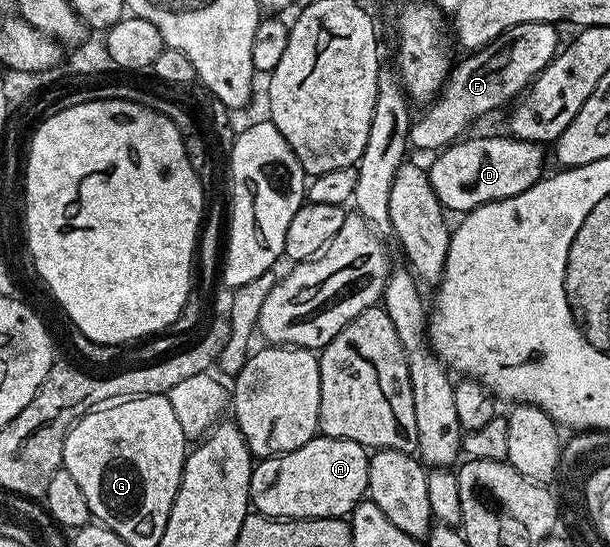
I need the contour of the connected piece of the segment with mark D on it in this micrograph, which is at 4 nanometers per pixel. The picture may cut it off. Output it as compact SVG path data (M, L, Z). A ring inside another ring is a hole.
M475 136L472 140L460 138L454 144L447 145L434 157L427 168L427 177L448 213L466 214L474 208L485 206L505 198L513 198L529 186L543 179L549 156L544 145L528 140L519 140L516 136Z

